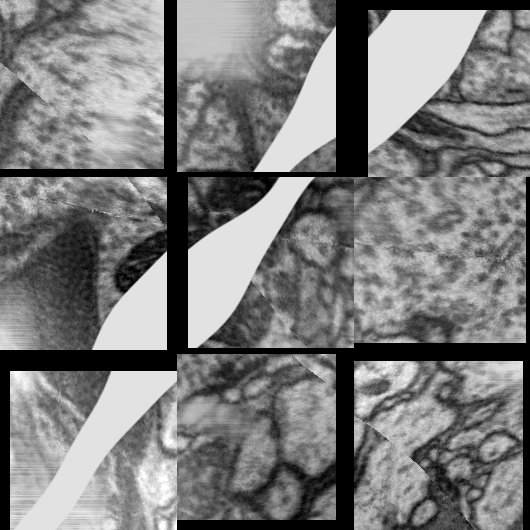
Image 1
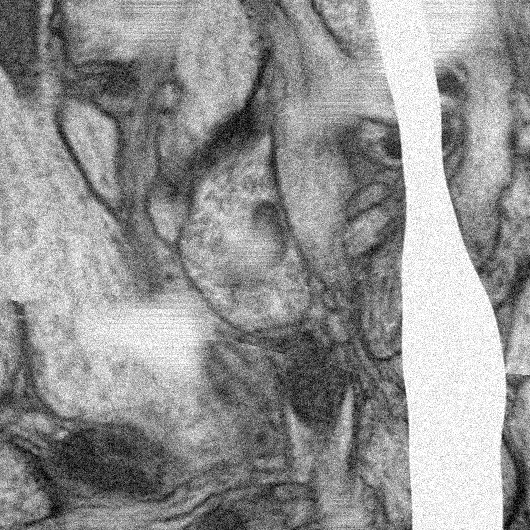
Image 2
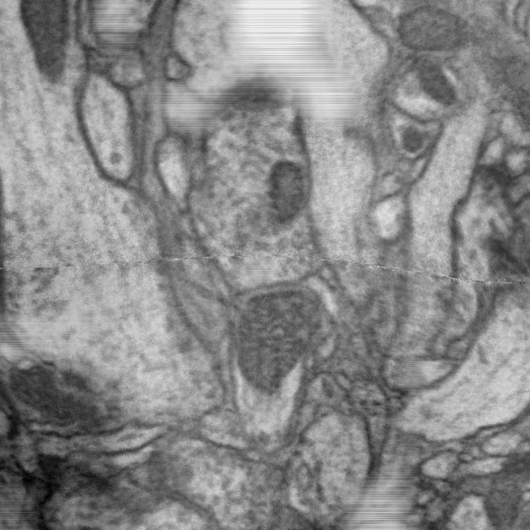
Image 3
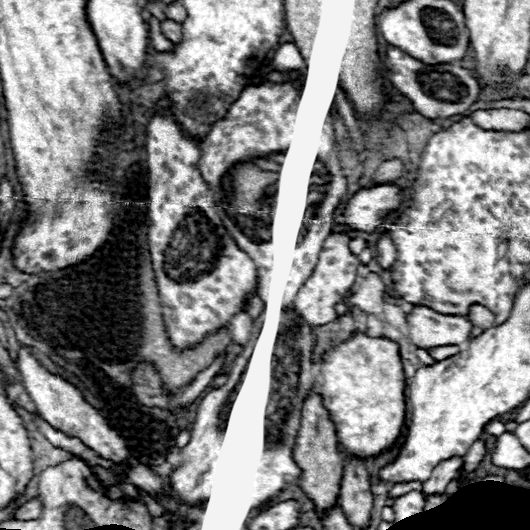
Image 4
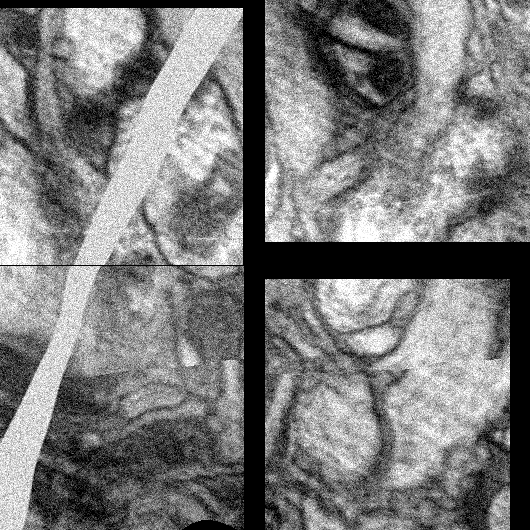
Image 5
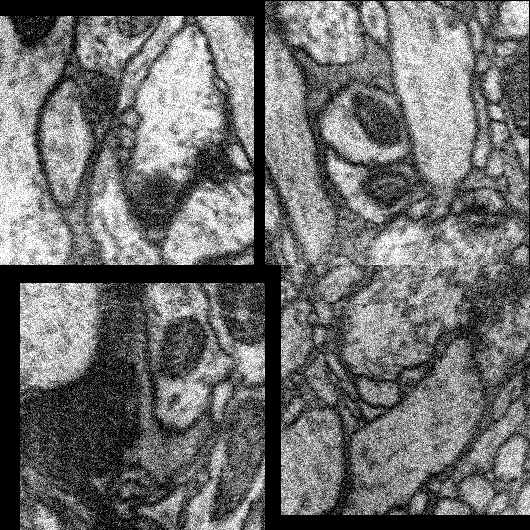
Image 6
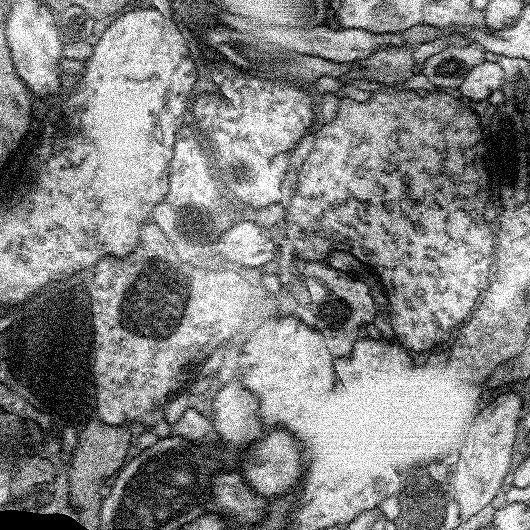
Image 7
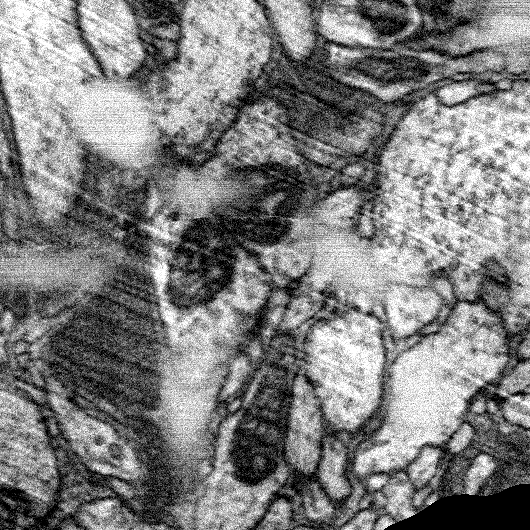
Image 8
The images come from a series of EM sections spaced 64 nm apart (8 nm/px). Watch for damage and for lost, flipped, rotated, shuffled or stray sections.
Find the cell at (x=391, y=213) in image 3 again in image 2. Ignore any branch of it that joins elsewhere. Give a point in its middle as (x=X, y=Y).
(x=370, y=229)

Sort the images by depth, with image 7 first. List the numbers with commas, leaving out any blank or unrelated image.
7, 1, 8, 4, 6, 5, 2, 3

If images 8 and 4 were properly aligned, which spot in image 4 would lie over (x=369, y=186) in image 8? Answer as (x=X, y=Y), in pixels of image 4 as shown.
(x=394, y=195)

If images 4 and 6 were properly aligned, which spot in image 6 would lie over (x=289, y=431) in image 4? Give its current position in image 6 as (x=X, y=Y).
(x=234, y=527)

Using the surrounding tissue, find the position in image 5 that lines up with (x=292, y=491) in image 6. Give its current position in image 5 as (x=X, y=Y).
(x=317, y=443)

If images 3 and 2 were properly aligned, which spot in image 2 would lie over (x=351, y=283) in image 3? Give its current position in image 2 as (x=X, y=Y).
(x=347, y=300)

